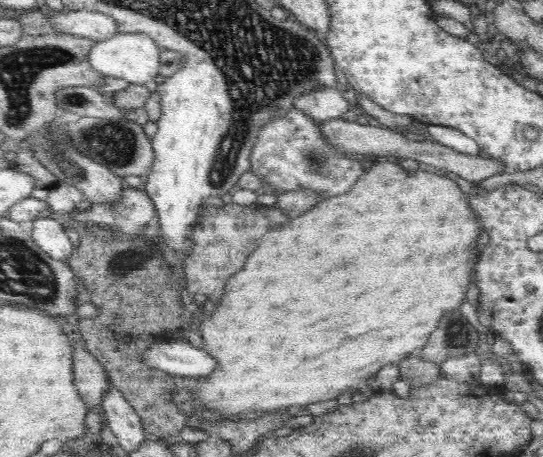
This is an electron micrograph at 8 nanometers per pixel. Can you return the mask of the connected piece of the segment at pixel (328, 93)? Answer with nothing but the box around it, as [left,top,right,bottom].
[294,86,351,123]

